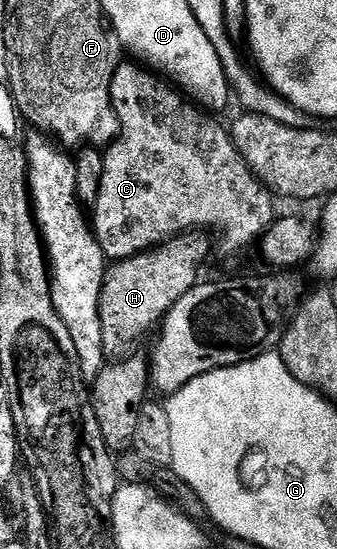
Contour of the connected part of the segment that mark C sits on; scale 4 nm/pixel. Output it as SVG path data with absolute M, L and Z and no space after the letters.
M122 61L117 66L109 92L121 122L121 134L104 152L103 181L99 185L99 197L91 209L93 233L106 260L130 259L139 251L152 251L168 239L198 229L212 233L216 246L218 243L225 255L243 250L248 243L256 244L274 221L275 199L269 188L245 164L226 124L224 127L216 123L210 112L186 98L160 74L133 61Z

